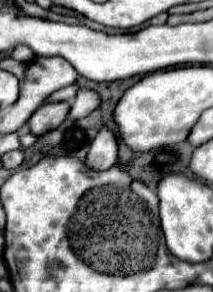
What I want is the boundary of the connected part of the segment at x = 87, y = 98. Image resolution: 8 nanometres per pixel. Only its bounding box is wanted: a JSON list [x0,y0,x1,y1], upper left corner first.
[68,89,100,119]

